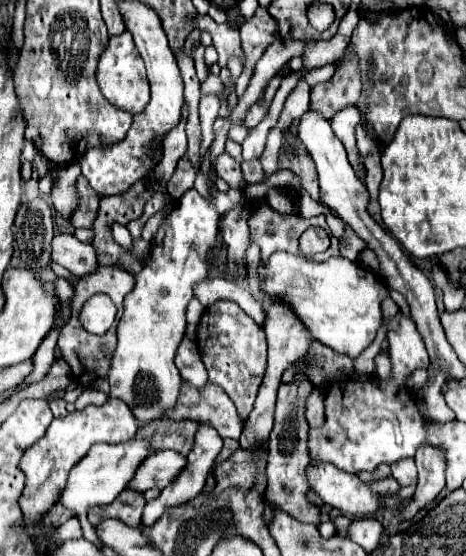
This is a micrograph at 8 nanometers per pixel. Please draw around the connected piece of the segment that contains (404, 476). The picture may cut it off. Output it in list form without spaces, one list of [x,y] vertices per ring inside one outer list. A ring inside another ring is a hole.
[[[401,459],[391,465],[391,475],[399,485],[417,485],[417,467],[413,459]]]

